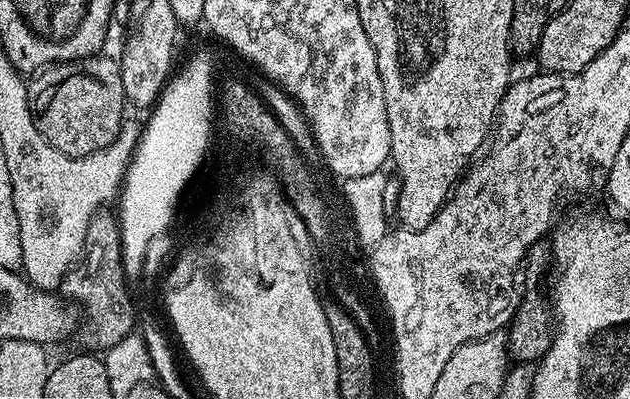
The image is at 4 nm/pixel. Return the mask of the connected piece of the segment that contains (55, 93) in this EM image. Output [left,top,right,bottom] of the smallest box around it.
[28,53,127,159]

